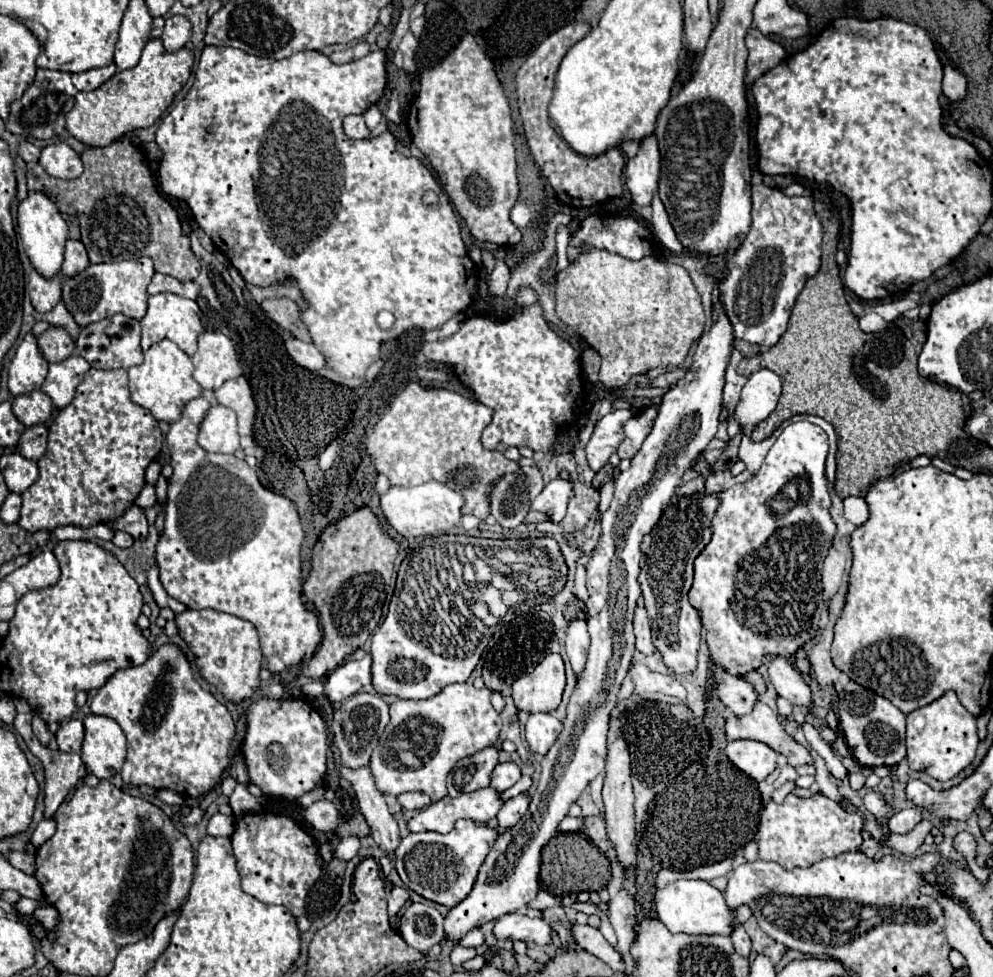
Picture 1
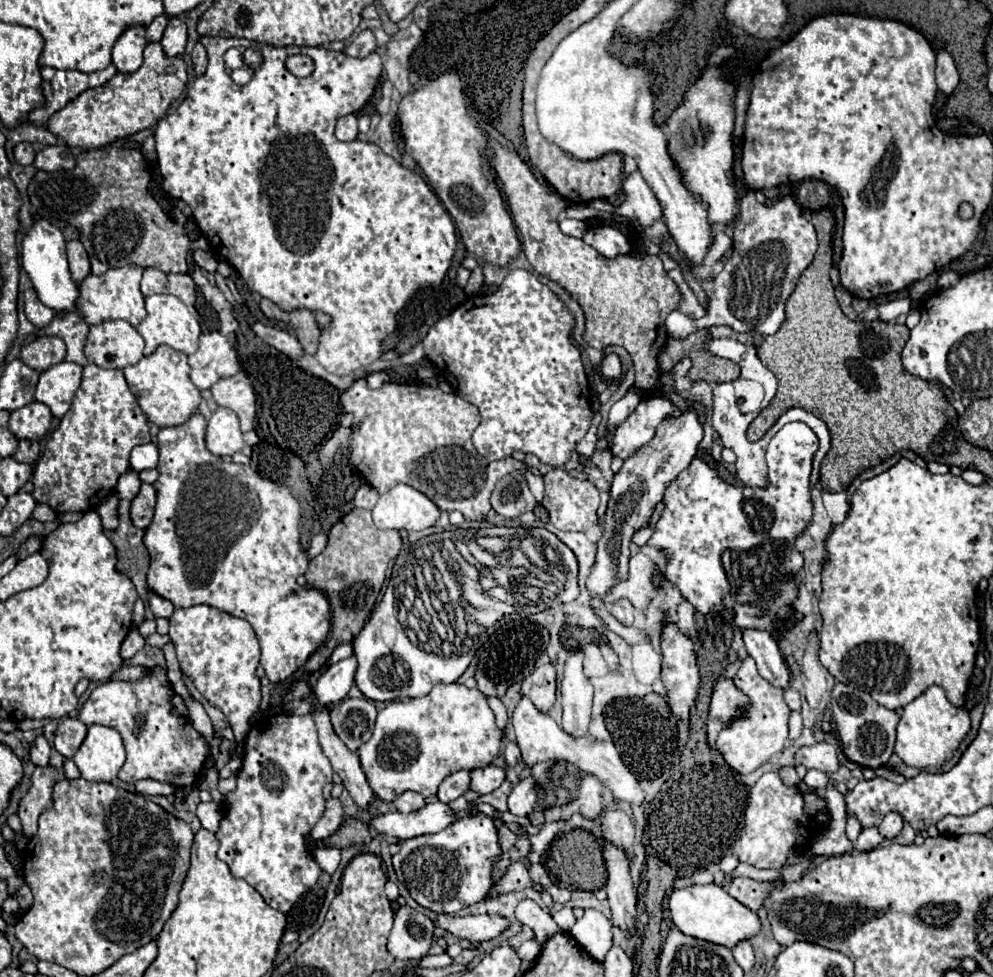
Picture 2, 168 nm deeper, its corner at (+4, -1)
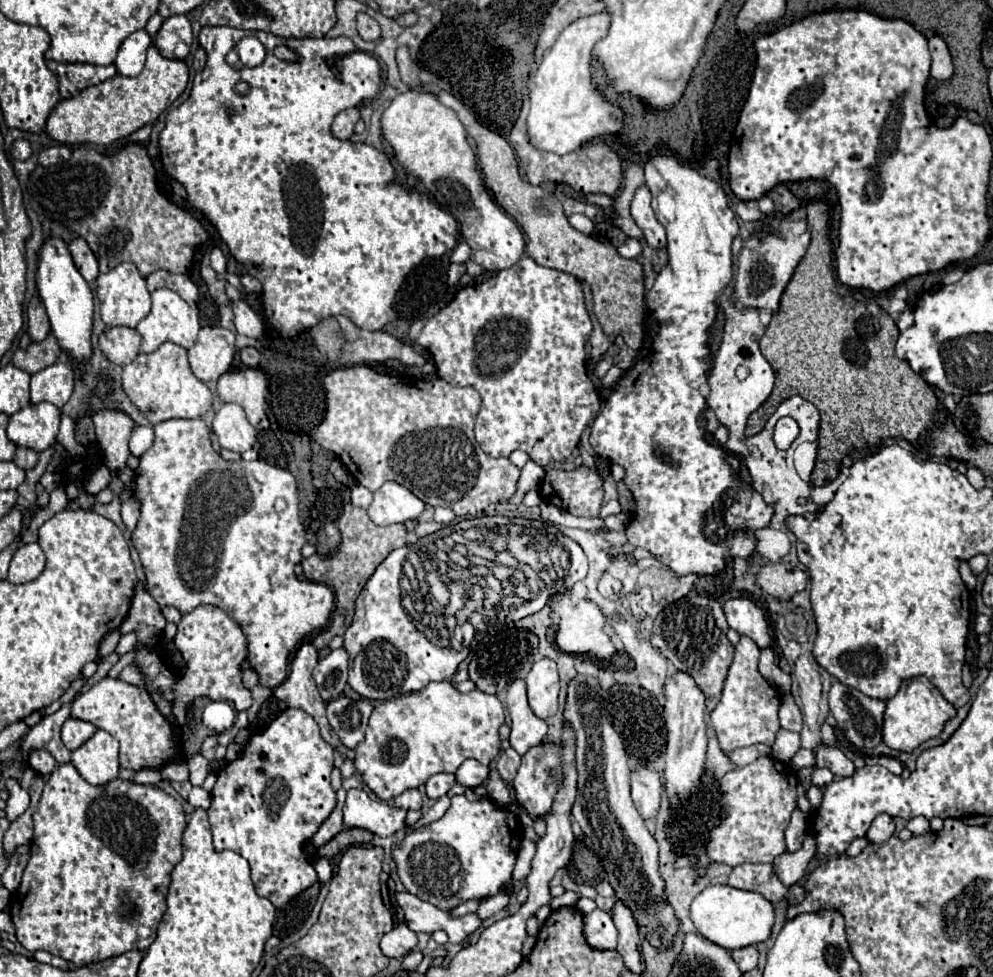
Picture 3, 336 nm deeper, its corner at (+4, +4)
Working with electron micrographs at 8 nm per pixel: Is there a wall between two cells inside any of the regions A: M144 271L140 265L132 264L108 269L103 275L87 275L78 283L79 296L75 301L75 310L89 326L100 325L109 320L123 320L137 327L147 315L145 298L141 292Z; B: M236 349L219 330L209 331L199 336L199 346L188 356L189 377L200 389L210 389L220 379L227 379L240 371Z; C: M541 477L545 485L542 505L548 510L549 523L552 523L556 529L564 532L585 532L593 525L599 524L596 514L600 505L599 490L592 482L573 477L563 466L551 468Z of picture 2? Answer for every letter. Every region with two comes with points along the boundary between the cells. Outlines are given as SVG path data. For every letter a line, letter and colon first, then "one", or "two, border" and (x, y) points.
A: one
B: one
C: one

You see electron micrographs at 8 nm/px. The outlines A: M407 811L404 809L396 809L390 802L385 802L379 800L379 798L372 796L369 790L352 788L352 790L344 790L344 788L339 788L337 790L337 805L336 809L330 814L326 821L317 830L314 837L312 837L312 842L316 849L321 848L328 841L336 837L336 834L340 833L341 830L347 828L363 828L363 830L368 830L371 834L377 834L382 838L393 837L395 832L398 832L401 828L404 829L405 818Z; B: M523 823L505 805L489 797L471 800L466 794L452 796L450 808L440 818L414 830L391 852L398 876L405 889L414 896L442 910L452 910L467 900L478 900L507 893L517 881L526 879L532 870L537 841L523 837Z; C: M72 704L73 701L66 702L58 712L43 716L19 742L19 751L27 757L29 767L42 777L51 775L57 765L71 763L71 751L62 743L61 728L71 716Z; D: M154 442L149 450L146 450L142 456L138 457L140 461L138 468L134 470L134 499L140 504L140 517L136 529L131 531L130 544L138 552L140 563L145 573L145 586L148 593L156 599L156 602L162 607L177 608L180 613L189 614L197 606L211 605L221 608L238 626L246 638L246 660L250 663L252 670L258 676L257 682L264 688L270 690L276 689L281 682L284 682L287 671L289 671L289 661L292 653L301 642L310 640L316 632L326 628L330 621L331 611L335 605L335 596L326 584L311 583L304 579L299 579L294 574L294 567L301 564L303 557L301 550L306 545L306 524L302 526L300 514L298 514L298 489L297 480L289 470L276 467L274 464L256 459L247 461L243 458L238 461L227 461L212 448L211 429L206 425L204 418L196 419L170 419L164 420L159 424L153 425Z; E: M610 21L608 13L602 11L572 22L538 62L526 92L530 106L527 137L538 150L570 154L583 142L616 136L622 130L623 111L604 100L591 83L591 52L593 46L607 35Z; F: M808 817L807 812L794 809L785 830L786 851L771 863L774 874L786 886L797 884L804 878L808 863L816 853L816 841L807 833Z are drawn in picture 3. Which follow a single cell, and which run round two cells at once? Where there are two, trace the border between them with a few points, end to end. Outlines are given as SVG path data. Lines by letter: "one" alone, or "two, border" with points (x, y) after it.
A: two, border (347, 792), (342, 805), (342, 822), (345, 828)
B: two, border (523, 837), (519, 843), (515, 865), (511, 870), (511, 885)
C: two, border (27, 757), (34, 749), (44, 749), (57, 764)
D: one
E: one
F: two, border (807, 833), (797, 849), (786, 851)

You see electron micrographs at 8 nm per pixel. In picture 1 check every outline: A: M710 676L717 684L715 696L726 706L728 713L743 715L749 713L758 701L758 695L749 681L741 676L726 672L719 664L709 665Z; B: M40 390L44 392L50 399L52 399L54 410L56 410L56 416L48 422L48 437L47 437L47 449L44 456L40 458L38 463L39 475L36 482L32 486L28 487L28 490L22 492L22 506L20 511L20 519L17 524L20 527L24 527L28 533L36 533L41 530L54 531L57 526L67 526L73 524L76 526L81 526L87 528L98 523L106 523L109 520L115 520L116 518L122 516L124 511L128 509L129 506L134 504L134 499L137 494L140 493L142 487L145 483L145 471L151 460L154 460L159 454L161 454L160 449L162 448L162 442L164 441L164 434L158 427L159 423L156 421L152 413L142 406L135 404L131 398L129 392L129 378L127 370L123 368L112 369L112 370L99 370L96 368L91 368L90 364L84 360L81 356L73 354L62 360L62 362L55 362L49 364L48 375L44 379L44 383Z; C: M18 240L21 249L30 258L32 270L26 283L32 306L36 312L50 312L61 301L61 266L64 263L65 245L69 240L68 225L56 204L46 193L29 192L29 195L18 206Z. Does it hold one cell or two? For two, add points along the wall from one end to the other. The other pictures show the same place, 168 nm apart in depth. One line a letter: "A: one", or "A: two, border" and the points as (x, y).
A: one
B: two, border (90, 366), (77, 385), (71, 401), (56, 411)
C: two, border (32, 270), (37, 271), (46, 278), (59, 277)

